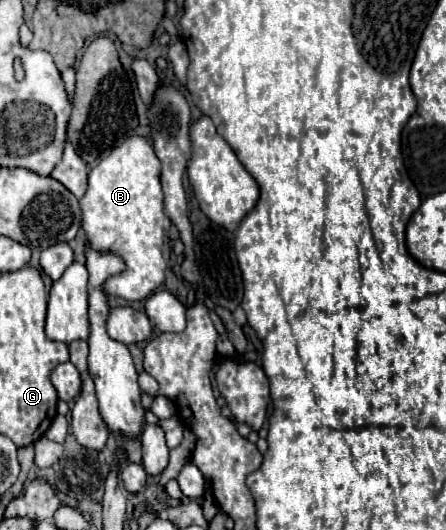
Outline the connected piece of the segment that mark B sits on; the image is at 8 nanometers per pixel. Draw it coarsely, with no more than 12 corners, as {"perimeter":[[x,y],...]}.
{"perimeter":[[129,137],[89,173],[87,243],[125,269],[103,283],[141,301],[165,281],[155,149]]}

